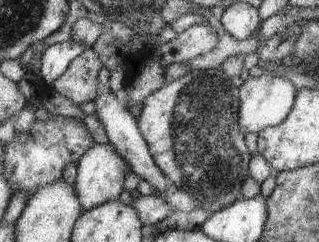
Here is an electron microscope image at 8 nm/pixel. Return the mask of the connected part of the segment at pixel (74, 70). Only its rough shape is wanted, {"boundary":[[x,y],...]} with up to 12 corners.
{"boundary":[[92,48],[50,87],[74,105],[93,101],[102,63]]}

